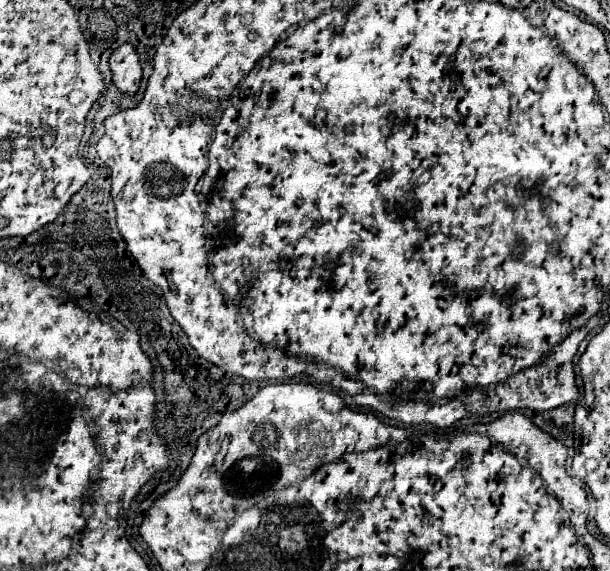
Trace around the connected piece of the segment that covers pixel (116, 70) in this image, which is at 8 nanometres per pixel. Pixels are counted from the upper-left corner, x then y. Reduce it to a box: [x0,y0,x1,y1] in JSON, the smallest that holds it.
[110,44,142,96]

